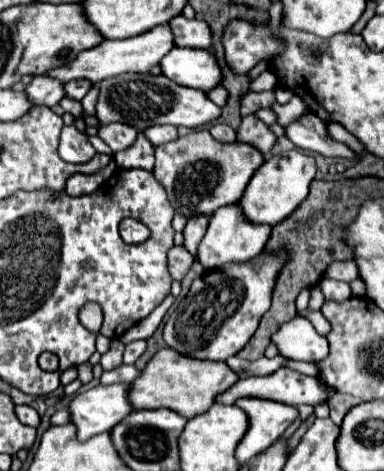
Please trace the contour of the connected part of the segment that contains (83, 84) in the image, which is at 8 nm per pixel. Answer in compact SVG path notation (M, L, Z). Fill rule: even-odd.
M73 79L69 83L65 83L65 95L71 99L83 99L87 95L87 91L93 87L93 83L89 79Z

